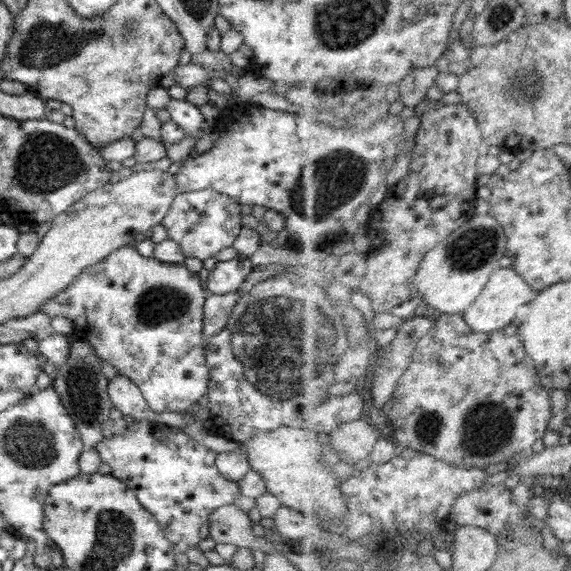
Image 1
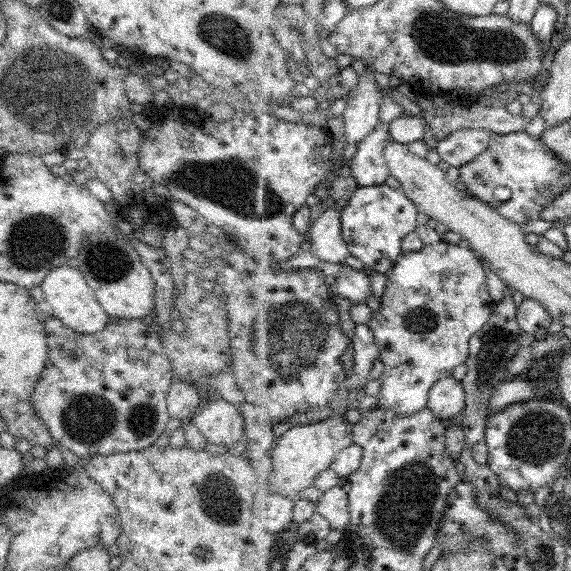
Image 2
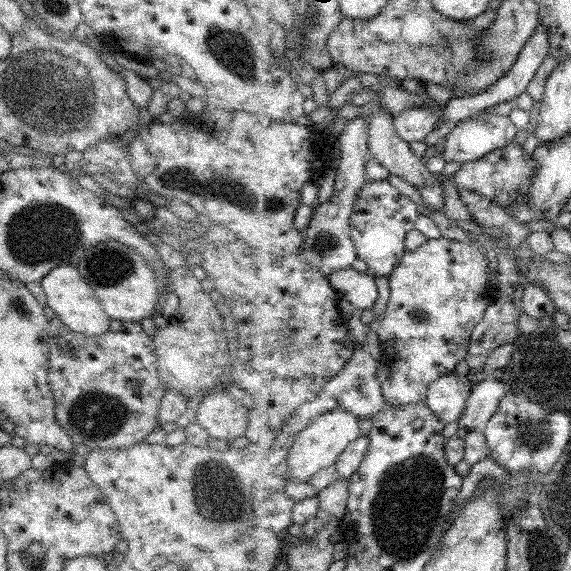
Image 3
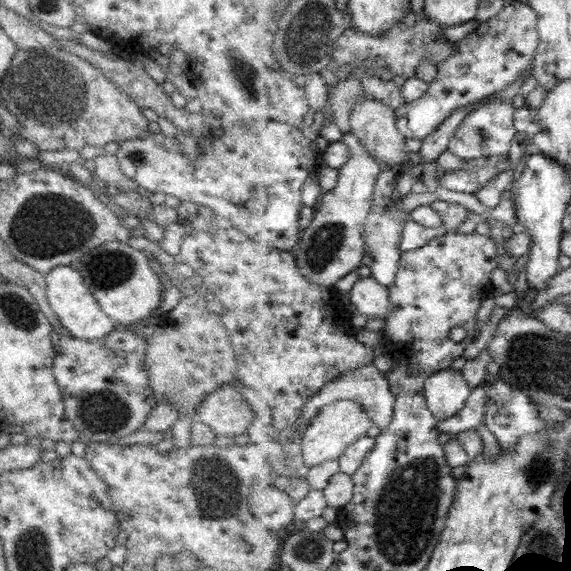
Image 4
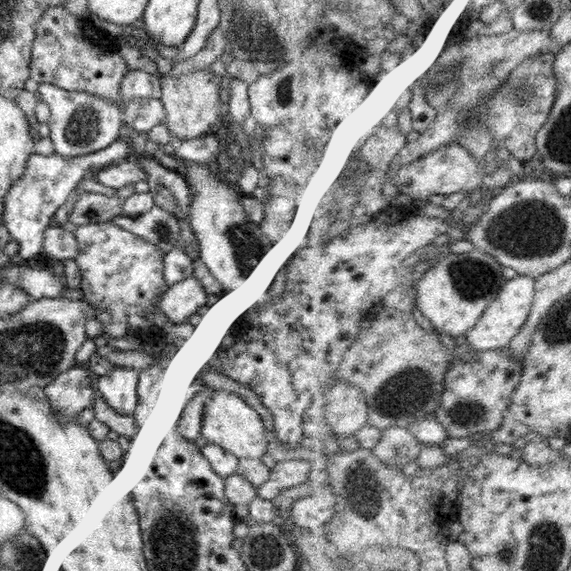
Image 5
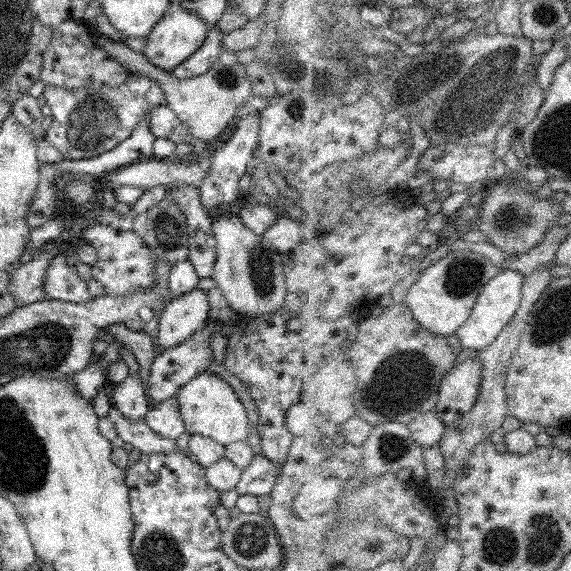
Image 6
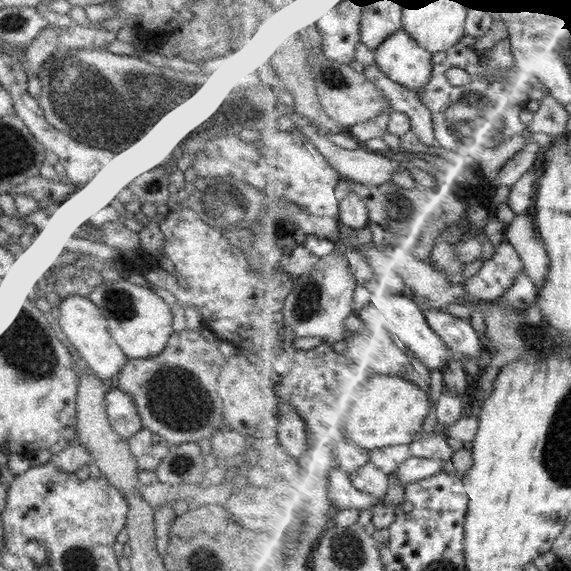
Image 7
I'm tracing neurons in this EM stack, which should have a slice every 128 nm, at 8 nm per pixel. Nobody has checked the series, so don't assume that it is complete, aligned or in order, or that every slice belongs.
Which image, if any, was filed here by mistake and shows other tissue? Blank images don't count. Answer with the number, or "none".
none

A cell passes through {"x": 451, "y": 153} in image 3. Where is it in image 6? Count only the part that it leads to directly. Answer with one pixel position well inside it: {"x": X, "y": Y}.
{"x": 88, "y": 121}

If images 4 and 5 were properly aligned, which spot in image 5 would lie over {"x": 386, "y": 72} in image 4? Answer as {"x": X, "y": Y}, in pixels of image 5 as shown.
{"x": 172, "y": 64}

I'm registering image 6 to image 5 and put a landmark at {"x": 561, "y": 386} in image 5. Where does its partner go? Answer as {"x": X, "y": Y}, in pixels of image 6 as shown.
{"x": 551, "y": 379}

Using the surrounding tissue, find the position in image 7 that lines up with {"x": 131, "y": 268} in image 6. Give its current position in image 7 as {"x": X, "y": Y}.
{"x": 440, "y": 258}

